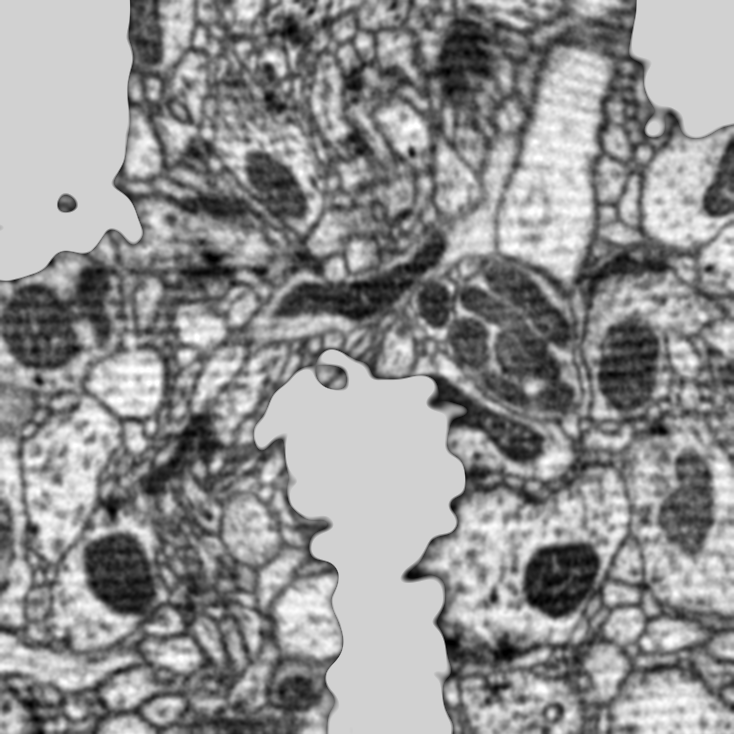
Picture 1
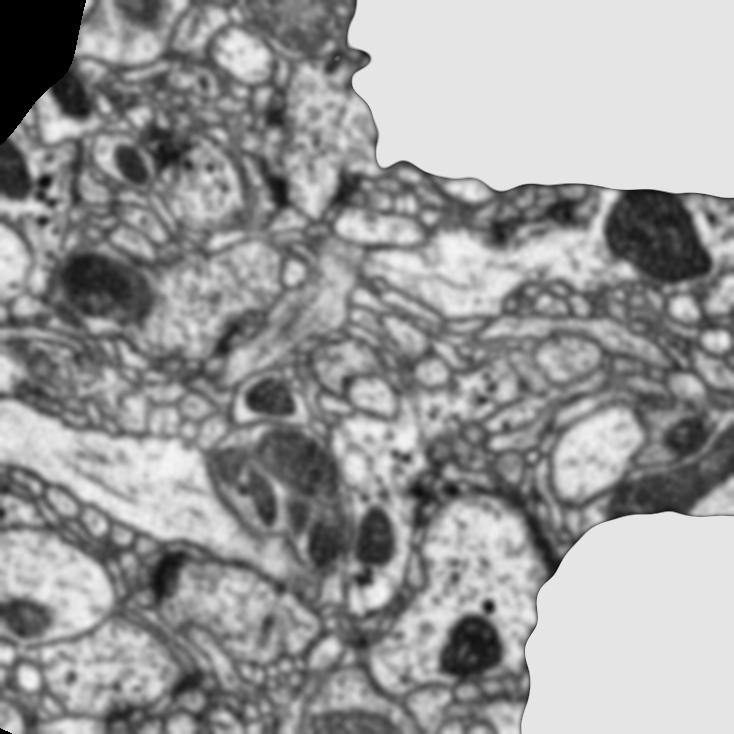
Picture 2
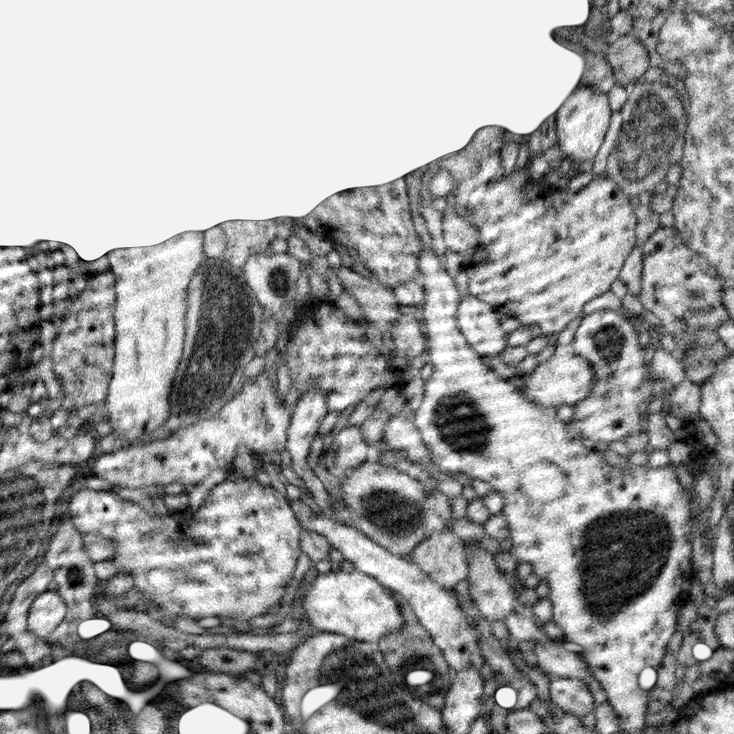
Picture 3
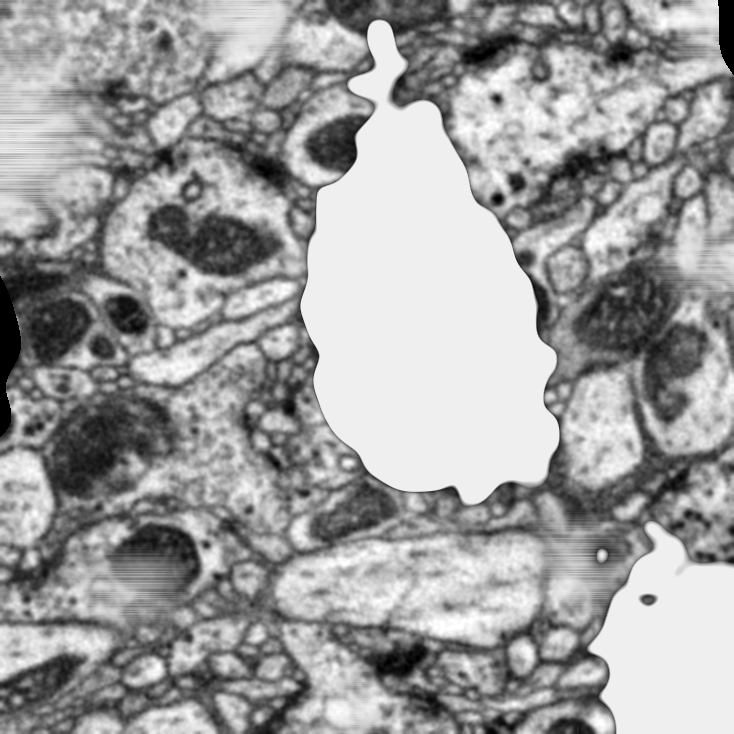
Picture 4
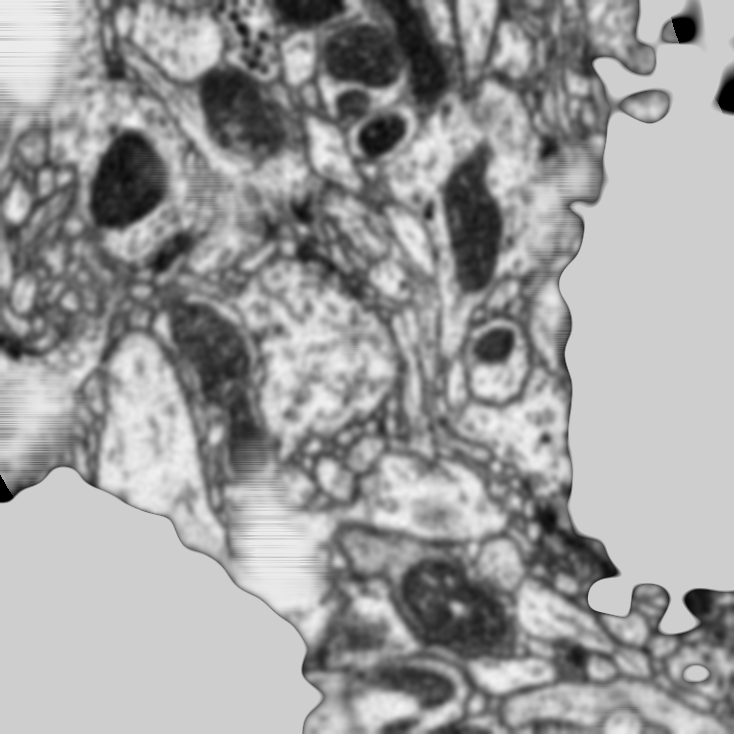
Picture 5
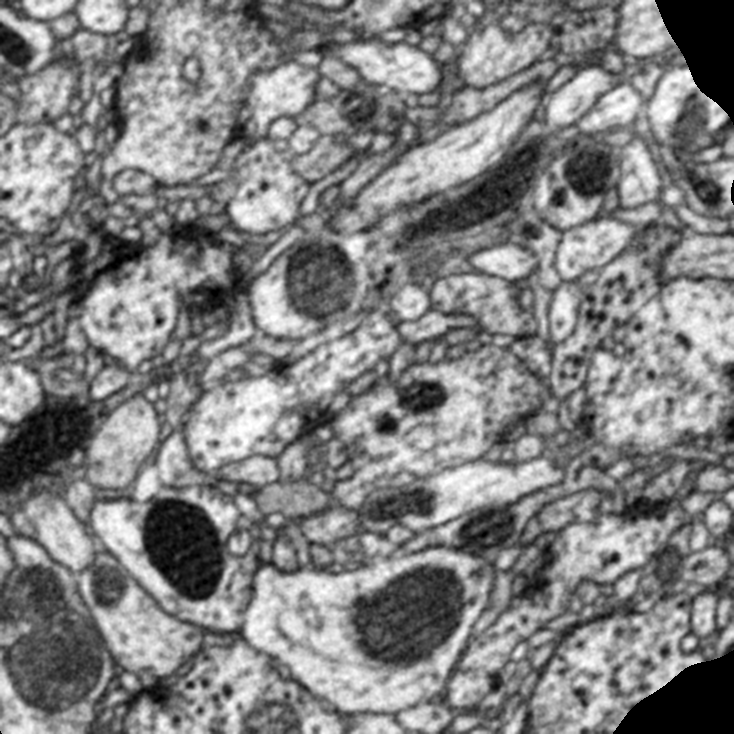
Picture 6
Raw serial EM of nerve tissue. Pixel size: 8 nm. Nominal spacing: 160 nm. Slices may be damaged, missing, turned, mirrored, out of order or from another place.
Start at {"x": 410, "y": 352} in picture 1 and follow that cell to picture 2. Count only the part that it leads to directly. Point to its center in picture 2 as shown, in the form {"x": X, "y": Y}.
{"x": 372, "y": 394}

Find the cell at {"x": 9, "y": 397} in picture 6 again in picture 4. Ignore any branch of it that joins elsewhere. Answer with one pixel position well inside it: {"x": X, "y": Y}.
{"x": 659, "y": 141}

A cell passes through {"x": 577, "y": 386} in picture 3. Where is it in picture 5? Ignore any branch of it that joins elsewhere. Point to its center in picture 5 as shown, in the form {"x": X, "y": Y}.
{"x": 497, "y": 357}

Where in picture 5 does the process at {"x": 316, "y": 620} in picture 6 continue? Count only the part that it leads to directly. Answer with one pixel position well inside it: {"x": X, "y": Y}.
{"x": 152, "y": 507}

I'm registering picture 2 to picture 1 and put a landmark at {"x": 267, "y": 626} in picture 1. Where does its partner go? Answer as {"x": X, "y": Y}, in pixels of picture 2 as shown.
{"x": 653, "y": 383}

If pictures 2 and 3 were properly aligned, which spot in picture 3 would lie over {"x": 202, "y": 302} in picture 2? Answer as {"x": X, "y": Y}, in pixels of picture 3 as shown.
{"x": 357, "y": 197}

